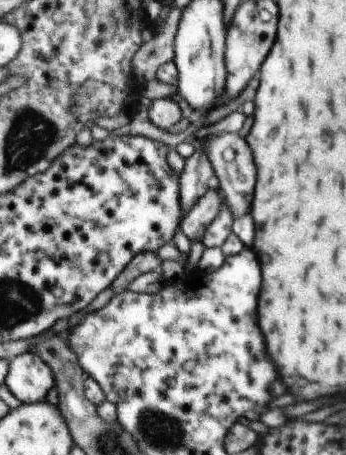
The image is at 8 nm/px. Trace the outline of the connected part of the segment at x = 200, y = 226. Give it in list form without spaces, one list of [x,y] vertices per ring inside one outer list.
[[[214,182],[208,194],[198,200],[194,208],[188,212],[186,218],[182,221],[181,230],[194,242],[204,243],[206,232],[208,232],[212,223],[220,216],[225,207],[225,194],[220,187],[216,187],[215,185],[219,185],[219,182]]]

